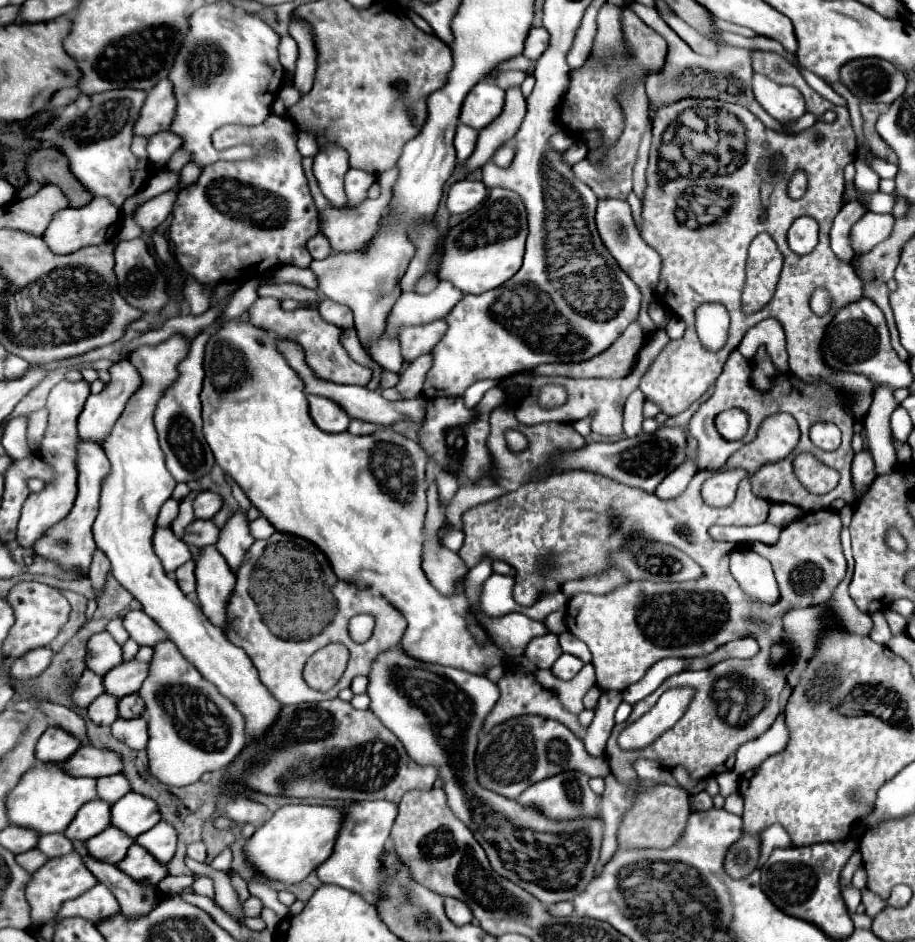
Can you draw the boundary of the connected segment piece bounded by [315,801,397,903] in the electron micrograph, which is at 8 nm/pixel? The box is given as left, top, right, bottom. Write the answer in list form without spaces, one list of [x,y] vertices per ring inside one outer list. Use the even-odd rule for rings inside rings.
[[[361,801],[345,807],[347,819],[337,837],[333,855],[317,867],[317,877],[321,883],[333,883],[345,889],[353,889],[361,893],[369,903],[377,901],[379,889],[379,873],[381,873],[381,853],[389,839],[393,821],[397,817],[397,805],[389,801]]]

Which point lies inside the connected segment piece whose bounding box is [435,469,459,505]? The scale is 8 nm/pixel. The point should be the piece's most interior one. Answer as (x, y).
(447, 485)

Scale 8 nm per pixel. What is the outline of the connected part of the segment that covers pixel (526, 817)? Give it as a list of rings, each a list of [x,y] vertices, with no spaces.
[[[395,647],[375,659],[367,695],[371,697],[371,711],[399,737],[409,757],[419,761],[419,765],[435,765],[439,769],[447,805],[481,843],[495,873],[517,883],[545,905],[571,901],[587,887],[599,861],[603,839],[603,821],[599,817],[551,821],[533,807],[483,789],[475,777],[479,729],[483,727],[483,717],[491,713],[499,699],[499,687],[493,681],[463,669],[421,663]]]

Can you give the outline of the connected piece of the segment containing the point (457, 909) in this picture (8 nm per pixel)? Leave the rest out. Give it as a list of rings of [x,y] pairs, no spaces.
[[[445,897],[445,911],[447,911],[447,917],[449,917],[455,925],[467,925],[467,923],[471,923],[471,919],[473,919],[471,909],[469,909],[463,901],[459,901],[459,899],[455,899],[455,897]]]

